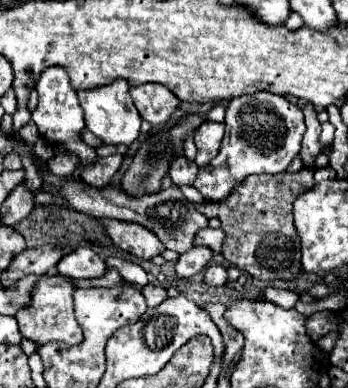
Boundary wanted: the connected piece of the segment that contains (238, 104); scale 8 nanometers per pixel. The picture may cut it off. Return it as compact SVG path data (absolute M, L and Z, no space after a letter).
M256 91L252 95L242 95L240 99L230 99L224 123L226 133L220 155L206 169L200 169L194 181L194 187L206 201L224 199L236 183L242 183L252 173L276 175L286 171L290 161L300 153L300 141L306 131L300 107L290 103L284 95L272 95L268 91Z

